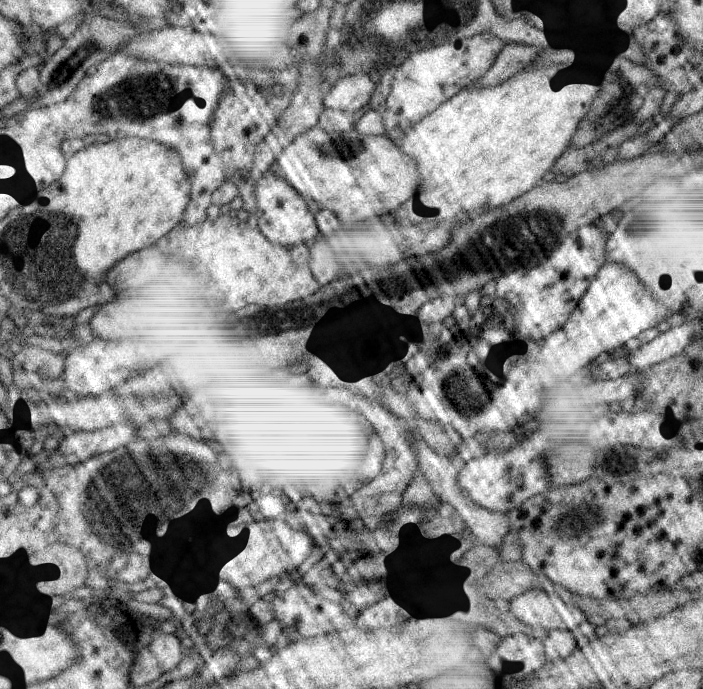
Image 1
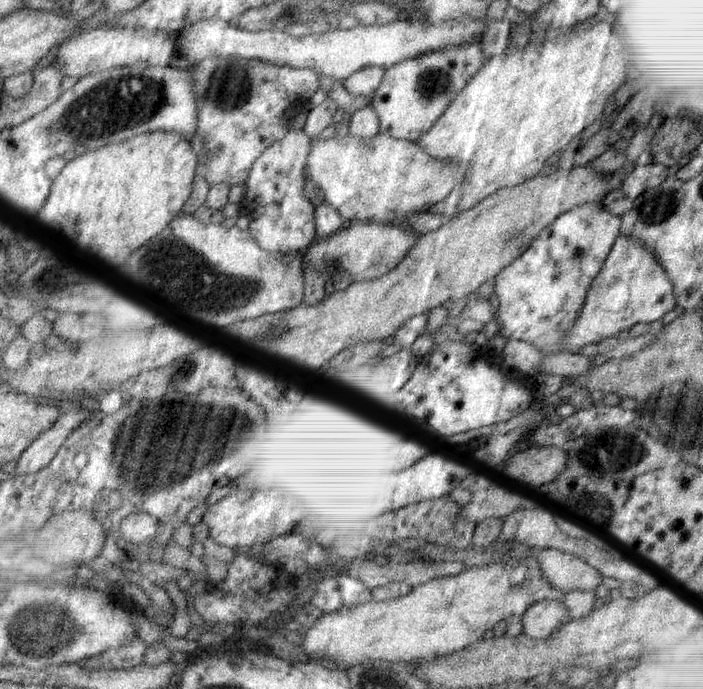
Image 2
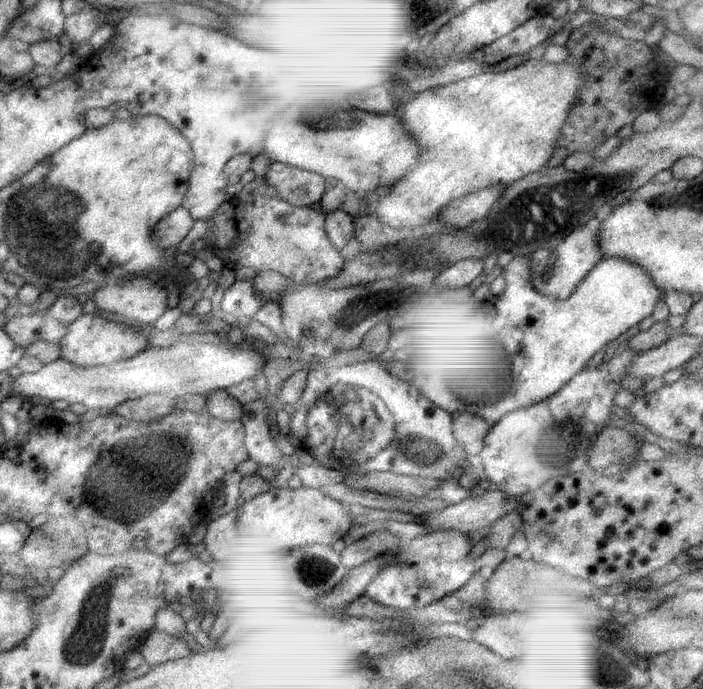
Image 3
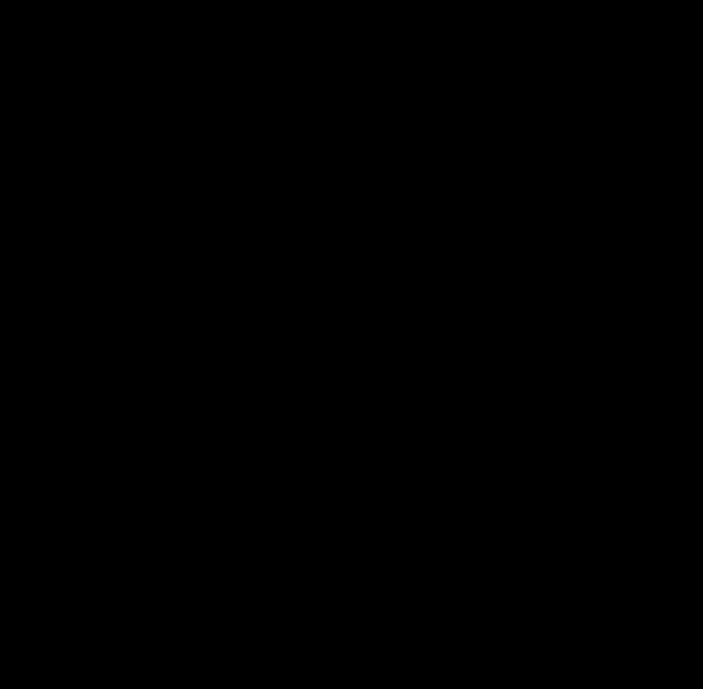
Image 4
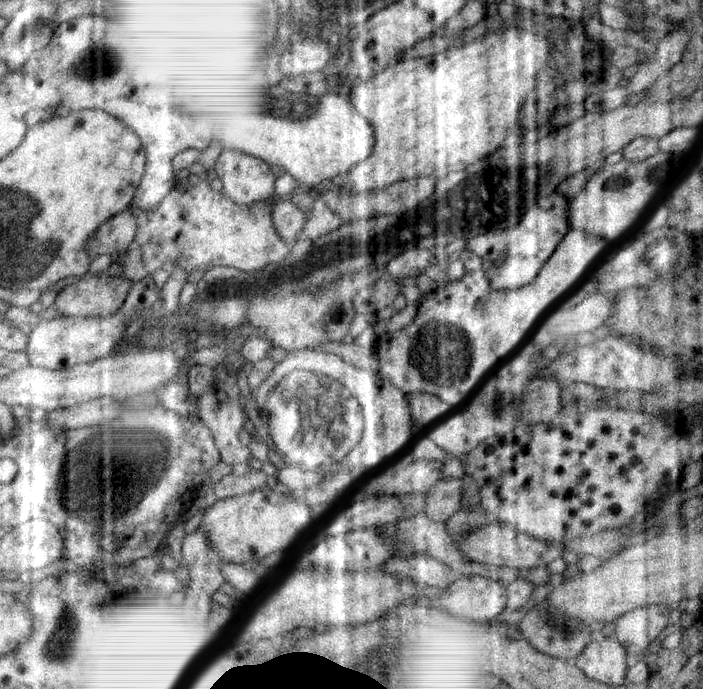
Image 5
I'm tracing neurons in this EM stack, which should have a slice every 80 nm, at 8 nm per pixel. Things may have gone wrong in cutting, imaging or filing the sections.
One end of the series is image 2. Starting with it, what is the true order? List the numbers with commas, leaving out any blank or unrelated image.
2, 1, 5, 3

